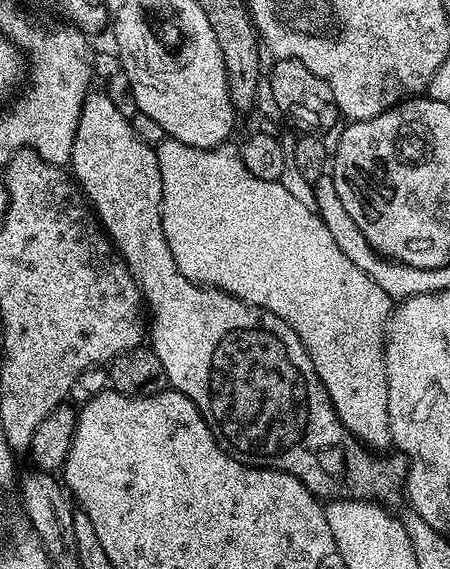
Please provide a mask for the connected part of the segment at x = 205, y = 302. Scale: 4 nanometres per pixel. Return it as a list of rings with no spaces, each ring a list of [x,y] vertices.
[[[104,91],[89,92],[88,97],[84,100],[82,115],[78,119],[78,131],[74,135],[74,151],[70,162],[70,172],[77,185],[88,199],[88,204],[96,210],[97,217],[100,218],[100,224],[104,226],[104,232],[116,246],[120,253],[120,258],[128,265],[130,275],[136,280],[136,286],[140,289],[140,295],[147,312],[150,314],[150,347],[158,355],[162,363],[162,371],[166,371],[166,379],[169,386],[177,389],[206,419],[214,439],[220,444],[234,460],[242,462],[244,465],[255,465],[258,469],[277,469],[283,473],[294,475],[306,486],[314,496],[321,499],[352,499],[359,495],[376,495],[380,489],[380,461],[373,450],[367,448],[361,441],[357,441],[353,433],[348,433],[344,424],[338,419],[334,407],[330,403],[330,395],[318,379],[318,371],[314,371],[314,363],[302,347],[302,339],[286,324],[278,315],[266,311],[257,305],[246,303],[234,295],[225,293],[222,289],[209,287],[206,285],[196,285],[174,263],[174,255],[170,255],[170,247],[166,243],[166,235],[162,231],[162,215],[160,214],[160,204],[162,203],[162,175],[158,171],[158,159],[156,150],[151,145],[142,143],[138,135],[134,135],[131,120],[123,117],[122,113],[114,107],[107,94]]]

